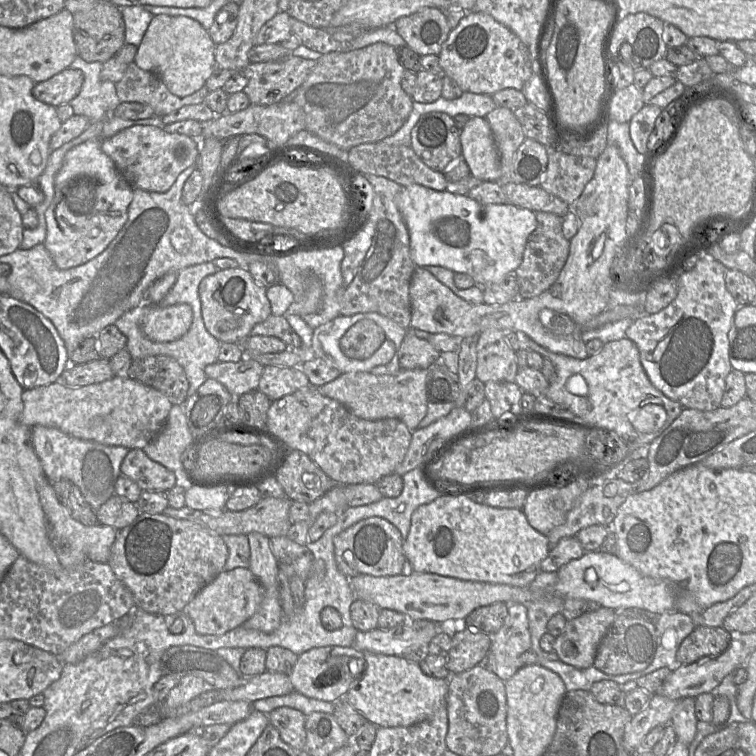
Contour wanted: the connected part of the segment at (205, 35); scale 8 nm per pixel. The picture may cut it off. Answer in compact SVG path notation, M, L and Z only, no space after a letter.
M161 14L149 24L134 63L159 76L172 94L186 97L201 89L215 70L215 47L208 31L195 19Z

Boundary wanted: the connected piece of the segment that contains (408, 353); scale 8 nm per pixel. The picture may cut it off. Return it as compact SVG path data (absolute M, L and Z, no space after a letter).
M407 331L398 350L398 360L401 369L428 369L436 361L440 361L440 351L428 340Z

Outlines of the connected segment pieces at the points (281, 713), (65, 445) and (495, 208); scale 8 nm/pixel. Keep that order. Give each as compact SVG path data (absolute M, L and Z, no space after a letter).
M279 707L268 714L268 719L285 743L297 752L303 751L306 743L306 716L302 712L290 707Z
M35 425L31 430L32 446L50 482L62 479L71 481L79 487L94 511L115 495L115 483L121 474L120 467L130 449L76 438L54 427Z
M419 184L403 187L396 196L396 205L409 232L411 259L416 267L440 266L454 273L465 273L482 287L514 274L522 263L528 237L537 227L535 212L529 209L512 204L482 205L467 195L435 191Z

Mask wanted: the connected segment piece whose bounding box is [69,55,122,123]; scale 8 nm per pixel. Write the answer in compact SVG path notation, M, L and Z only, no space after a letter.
M78 55L69 66L84 73L81 91L69 104L74 115L85 116L90 123L113 116L116 107L122 103L116 93L116 83L101 80L102 66L102 62L86 62Z

